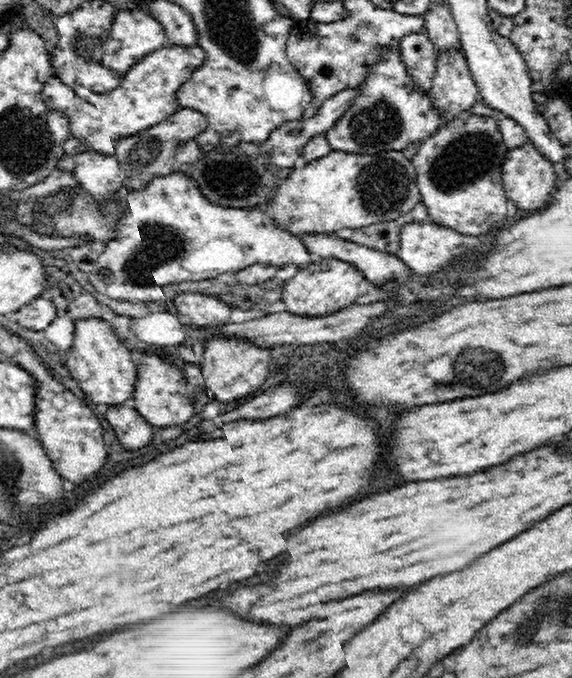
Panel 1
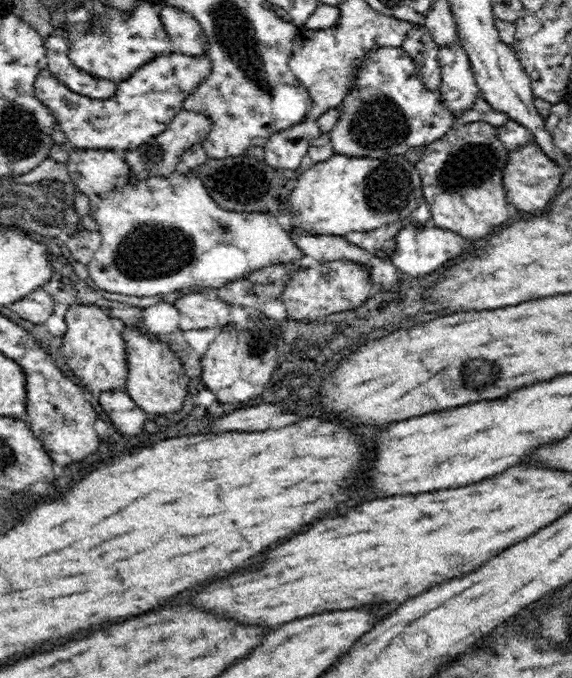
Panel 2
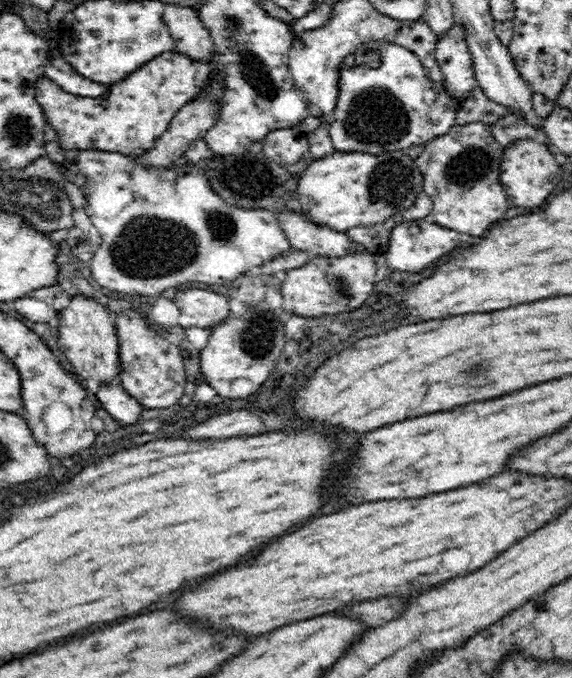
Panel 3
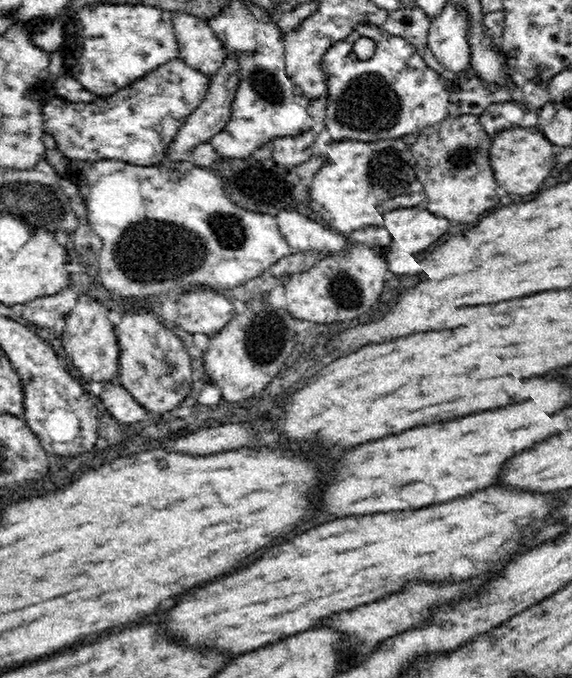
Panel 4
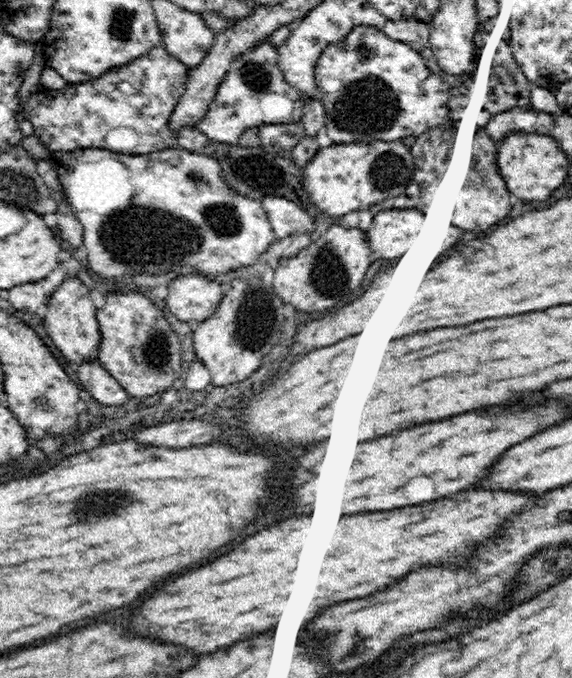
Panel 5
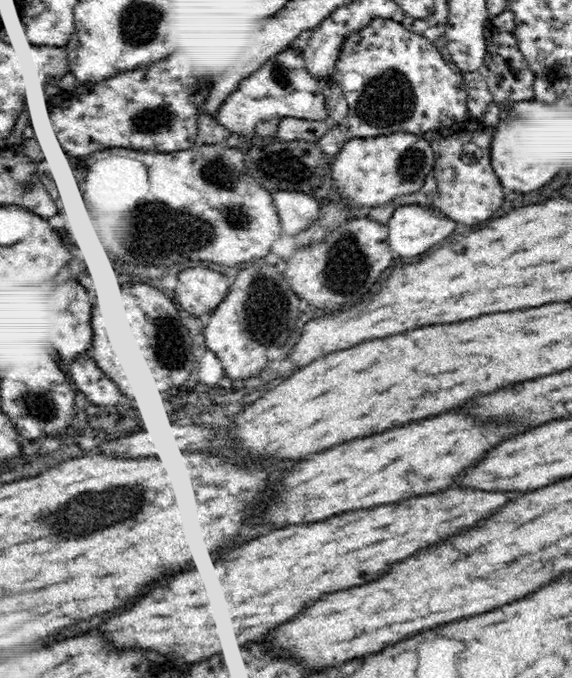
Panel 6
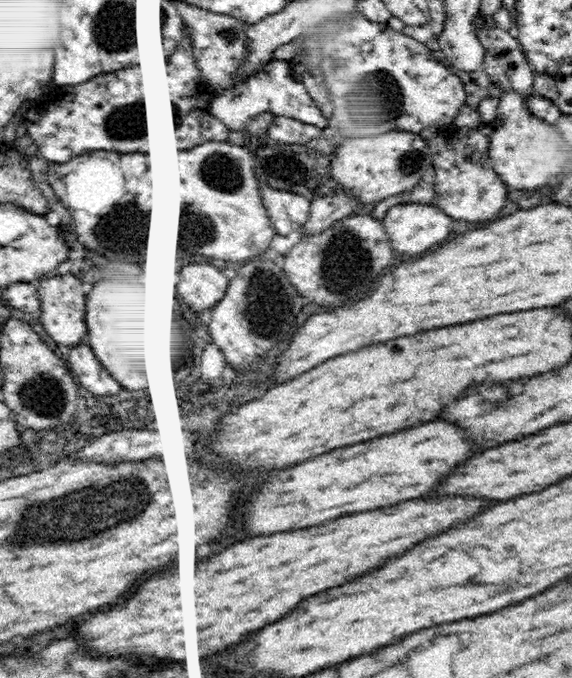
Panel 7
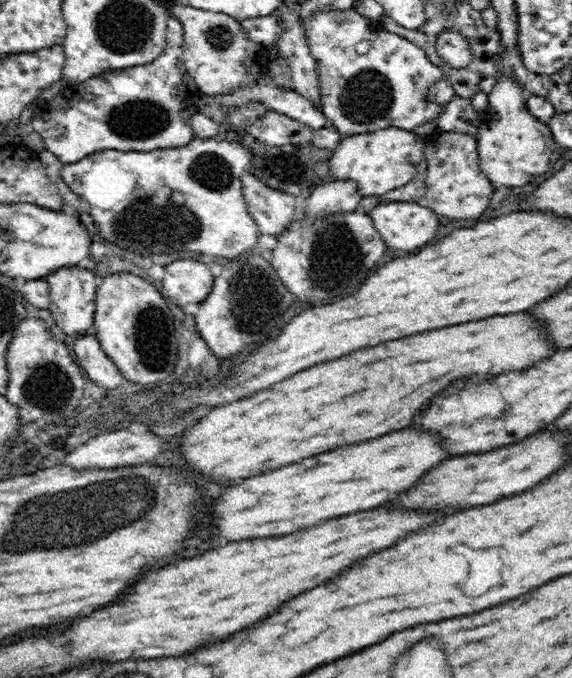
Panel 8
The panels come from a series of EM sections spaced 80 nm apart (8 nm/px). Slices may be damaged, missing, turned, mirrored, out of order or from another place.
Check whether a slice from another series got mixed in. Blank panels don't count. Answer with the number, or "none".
none

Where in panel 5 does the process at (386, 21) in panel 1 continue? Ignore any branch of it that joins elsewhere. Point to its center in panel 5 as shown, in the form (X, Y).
(328, 23)

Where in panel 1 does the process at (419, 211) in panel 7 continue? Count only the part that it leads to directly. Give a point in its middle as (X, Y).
(425, 248)

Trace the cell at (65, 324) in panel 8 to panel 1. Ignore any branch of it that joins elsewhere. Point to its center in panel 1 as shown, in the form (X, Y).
(102, 364)

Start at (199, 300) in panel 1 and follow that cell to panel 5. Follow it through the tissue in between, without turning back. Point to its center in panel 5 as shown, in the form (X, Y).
(192, 298)

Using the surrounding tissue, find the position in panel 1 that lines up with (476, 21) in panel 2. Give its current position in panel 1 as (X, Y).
(472, 14)

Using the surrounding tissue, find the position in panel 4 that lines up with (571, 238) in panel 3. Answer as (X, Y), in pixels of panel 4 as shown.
(565, 230)

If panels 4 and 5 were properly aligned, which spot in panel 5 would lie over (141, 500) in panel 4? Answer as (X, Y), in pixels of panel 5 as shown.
(126, 489)

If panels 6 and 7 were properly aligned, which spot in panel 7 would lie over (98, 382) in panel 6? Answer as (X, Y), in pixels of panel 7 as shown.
(101, 379)

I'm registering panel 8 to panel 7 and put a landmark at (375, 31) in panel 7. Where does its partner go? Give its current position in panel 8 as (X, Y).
(369, 32)

